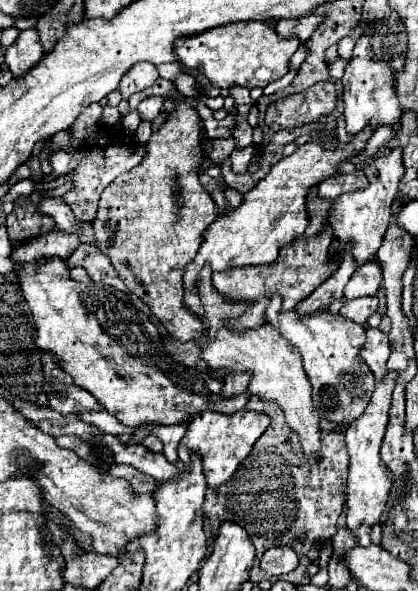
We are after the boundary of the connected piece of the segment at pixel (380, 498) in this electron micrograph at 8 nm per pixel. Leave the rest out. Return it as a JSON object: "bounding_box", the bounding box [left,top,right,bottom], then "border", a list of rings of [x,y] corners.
{"bounding_box":[345,371,397,547],"border":[[[391,371],[383,377],[383,381],[375,379],[375,391],[373,397],[363,411],[361,417],[357,417],[345,431],[345,441],[349,449],[349,479],[347,479],[347,527],[357,537],[361,547],[371,545],[369,533],[375,523],[381,521],[381,515],[391,499],[393,489],[393,477],[387,465],[383,465],[383,459],[379,457],[383,433],[389,421],[389,407],[391,407],[391,393],[395,387],[397,373]]]}

